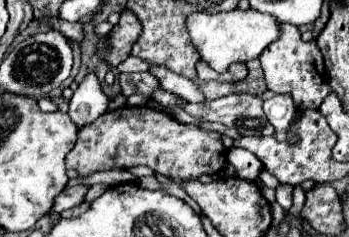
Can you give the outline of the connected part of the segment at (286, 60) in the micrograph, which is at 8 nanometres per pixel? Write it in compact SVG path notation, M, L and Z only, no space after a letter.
M280 23L280 39L276 39L276 43L270 43L258 59L262 63L268 89L274 93L290 93L298 109L320 107L324 97L330 93L320 49L316 47L316 41L302 41L296 25Z

